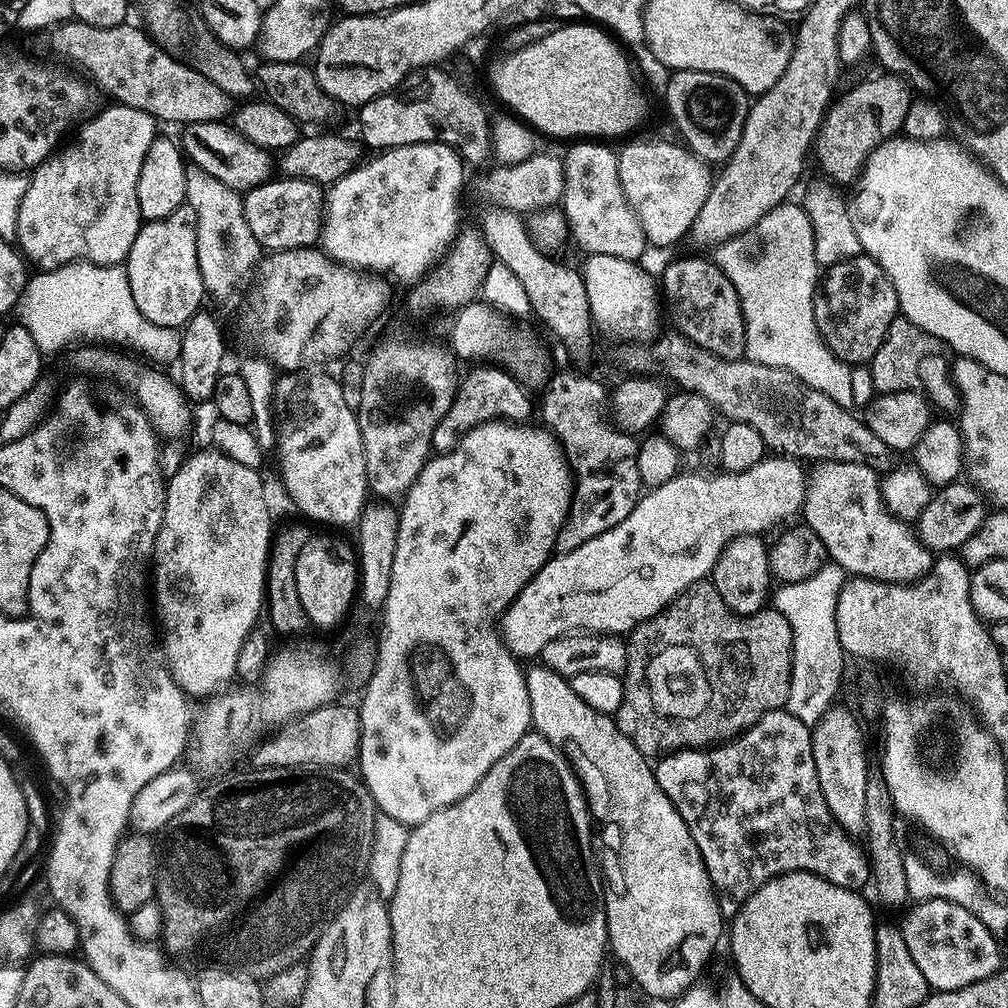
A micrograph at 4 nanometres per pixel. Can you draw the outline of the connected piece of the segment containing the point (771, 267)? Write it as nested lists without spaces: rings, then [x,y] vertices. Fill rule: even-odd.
[[[792,203],[779,204],[774,210],[767,212],[747,235],[734,236],[731,240],[717,243],[714,263],[722,269],[726,278],[730,278],[740,299],[746,330],[744,350],[747,359],[766,366],[778,366],[782,370],[790,370],[790,374],[806,382],[806,386],[822,390],[822,394],[826,394],[826,398],[834,398],[838,406],[851,409],[854,402],[854,394],[850,390],[853,365],[838,359],[820,336],[814,318],[814,302],[822,268],[814,258],[814,230],[810,226],[810,218],[799,203]]]

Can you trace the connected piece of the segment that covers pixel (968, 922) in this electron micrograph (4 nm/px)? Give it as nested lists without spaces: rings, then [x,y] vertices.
[[[931,897],[912,907],[900,929],[911,958],[931,989],[953,992],[1000,970],[999,941],[973,912],[956,902]]]

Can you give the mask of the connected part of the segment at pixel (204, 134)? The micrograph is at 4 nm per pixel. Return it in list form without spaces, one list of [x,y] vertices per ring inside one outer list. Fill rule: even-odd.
[[[207,120],[206,122],[194,122],[185,124],[179,129],[178,143],[180,151],[195,167],[206,170],[218,182],[226,182],[226,186],[237,190],[249,190],[258,187],[273,175],[274,168],[268,158],[269,149],[254,146],[242,134],[232,127],[231,123],[219,120]]]

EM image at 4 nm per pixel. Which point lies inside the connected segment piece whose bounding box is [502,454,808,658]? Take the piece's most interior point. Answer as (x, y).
(674, 536)

